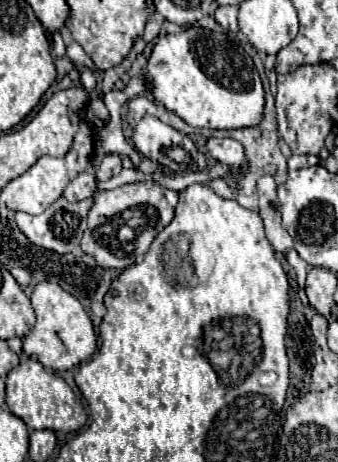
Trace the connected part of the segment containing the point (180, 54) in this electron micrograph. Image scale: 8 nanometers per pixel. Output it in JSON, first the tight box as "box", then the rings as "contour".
{"box":[145,27,263,129],"contour":[[[187,27],[181,33],[157,37],[145,65],[151,93],[167,111],[173,111],[191,127],[241,129],[253,127],[263,117],[263,85],[253,59],[227,33],[203,27]]]}

